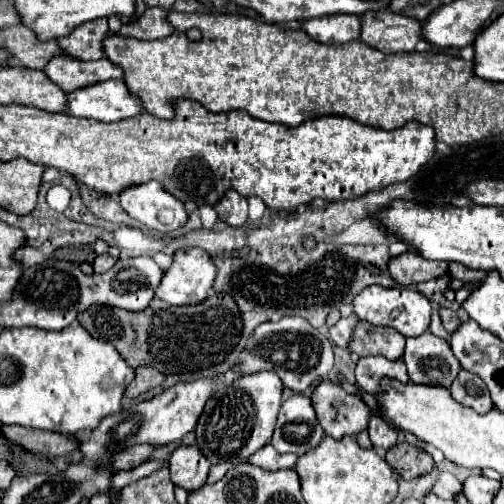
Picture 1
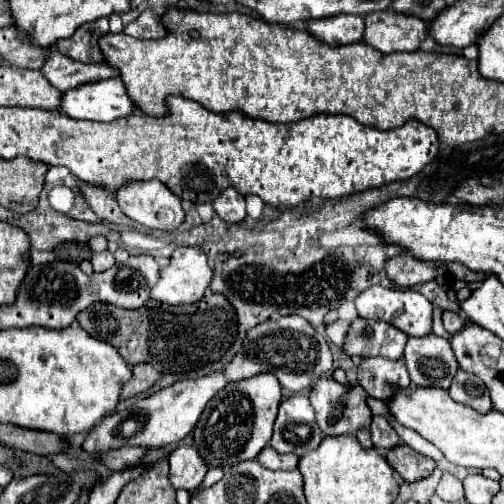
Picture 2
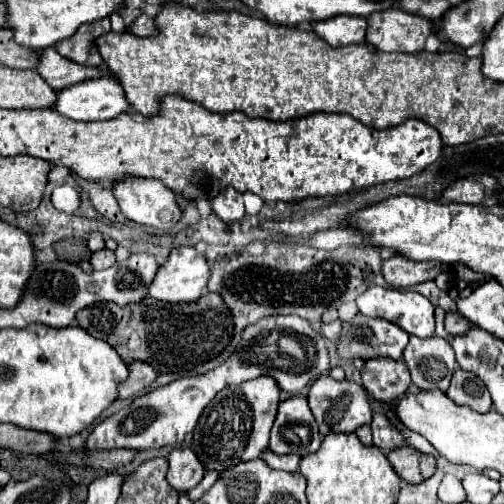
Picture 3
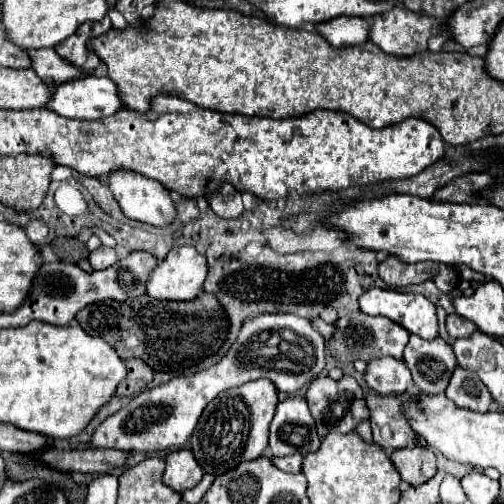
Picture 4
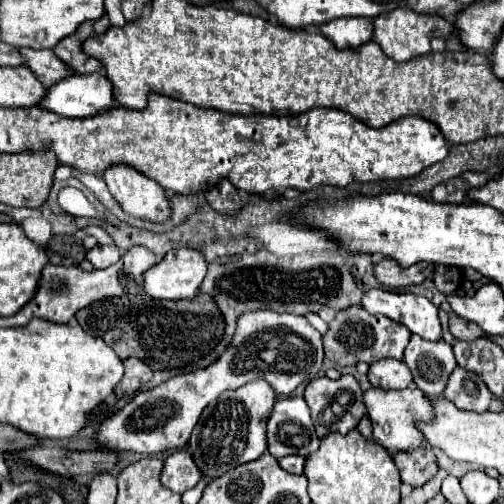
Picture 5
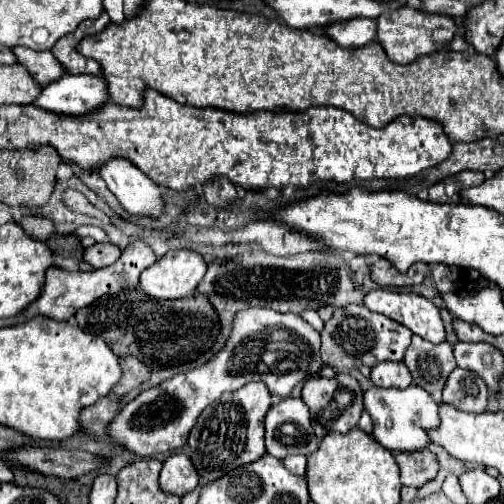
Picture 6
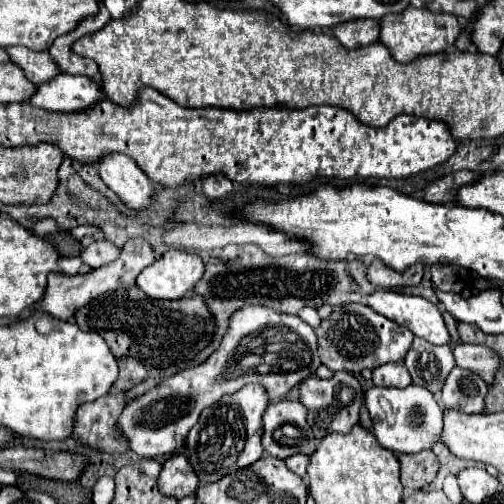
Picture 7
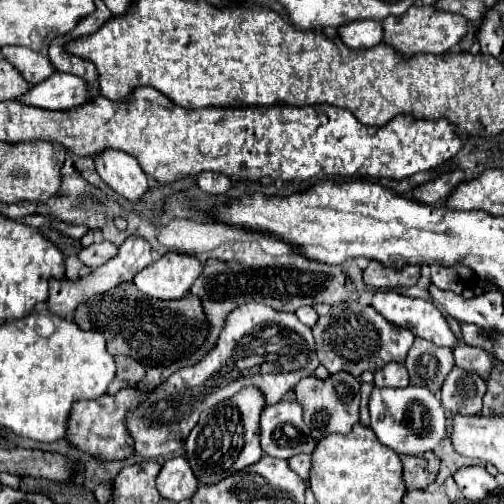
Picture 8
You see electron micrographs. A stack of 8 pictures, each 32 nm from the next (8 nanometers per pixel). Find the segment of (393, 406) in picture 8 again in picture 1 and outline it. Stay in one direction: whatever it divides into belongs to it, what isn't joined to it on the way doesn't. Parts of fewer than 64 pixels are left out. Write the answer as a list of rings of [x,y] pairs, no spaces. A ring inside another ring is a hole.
[[[372,416],[368,422],[368,434],[370,440],[374,444],[374,448],[392,448],[392,444],[398,442],[398,434],[388,428],[388,424],[384,424],[384,420],[380,420],[378,416]]]

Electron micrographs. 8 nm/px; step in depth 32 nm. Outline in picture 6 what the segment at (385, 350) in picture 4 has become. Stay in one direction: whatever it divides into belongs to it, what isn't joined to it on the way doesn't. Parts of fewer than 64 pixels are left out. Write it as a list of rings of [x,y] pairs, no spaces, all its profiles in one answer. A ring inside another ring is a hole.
[[[350,304],[348,308],[340,308],[334,312],[332,320],[326,322],[326,328],[320,332],[322,336],[322,360],[336,370],[358,368],[362,364],[374,366],[384,360],[402,360],[404,352],[410,344],[412,332],[386,316],[368,312],[364,306]]]

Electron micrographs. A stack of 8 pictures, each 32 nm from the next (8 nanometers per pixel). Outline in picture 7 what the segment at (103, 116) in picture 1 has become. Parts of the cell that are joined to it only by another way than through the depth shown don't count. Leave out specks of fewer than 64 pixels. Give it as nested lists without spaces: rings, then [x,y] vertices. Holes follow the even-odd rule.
[[[64,74],[52,78],[36,90],[28,104],[50,112],[82,112],[104,98],[102,84],[88,76]]]

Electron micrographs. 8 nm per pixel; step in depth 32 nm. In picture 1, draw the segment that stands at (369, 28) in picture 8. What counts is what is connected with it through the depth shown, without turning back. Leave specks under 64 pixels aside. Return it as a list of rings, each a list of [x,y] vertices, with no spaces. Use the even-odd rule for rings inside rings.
[[[324,16],[320,20],[304,20],[300,28],[320,44],[344,44],[358,40],[360,36],[358,16]]]

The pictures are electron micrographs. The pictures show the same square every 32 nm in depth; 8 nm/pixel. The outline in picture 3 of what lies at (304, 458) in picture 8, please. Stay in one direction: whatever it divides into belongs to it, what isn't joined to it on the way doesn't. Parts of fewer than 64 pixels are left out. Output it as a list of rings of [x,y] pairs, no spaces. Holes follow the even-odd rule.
[[[266,450],[262,454],[262,460],[270,468],[274,468],[274,470],[286,470],[286,472],[296,472],[298,466],[300,466],[300,456],[292,456],[292,454],[288,454],[288,456],[276,456],[270,450]]]

